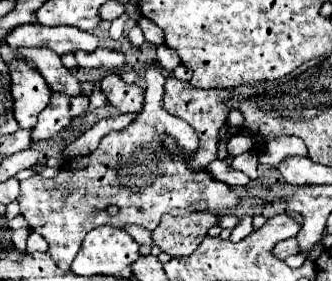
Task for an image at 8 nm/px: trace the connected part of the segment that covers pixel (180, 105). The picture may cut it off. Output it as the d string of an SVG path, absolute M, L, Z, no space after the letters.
M169 77L165 81L165 95L163 95L163 107L165 111L169 111L171 115L177 115L181 119L185 119L197 133L199 137L199 147L197 151L193 151L193 155L189 157L189 167L197 169L197 167L207 167L213 159L217 159L217 147L219 147L219 133L225 127L227 115L231 111L231 97L233 93L227 89L209 89L209 91L199 91L193 89L189 83L179 81L175 77Z

